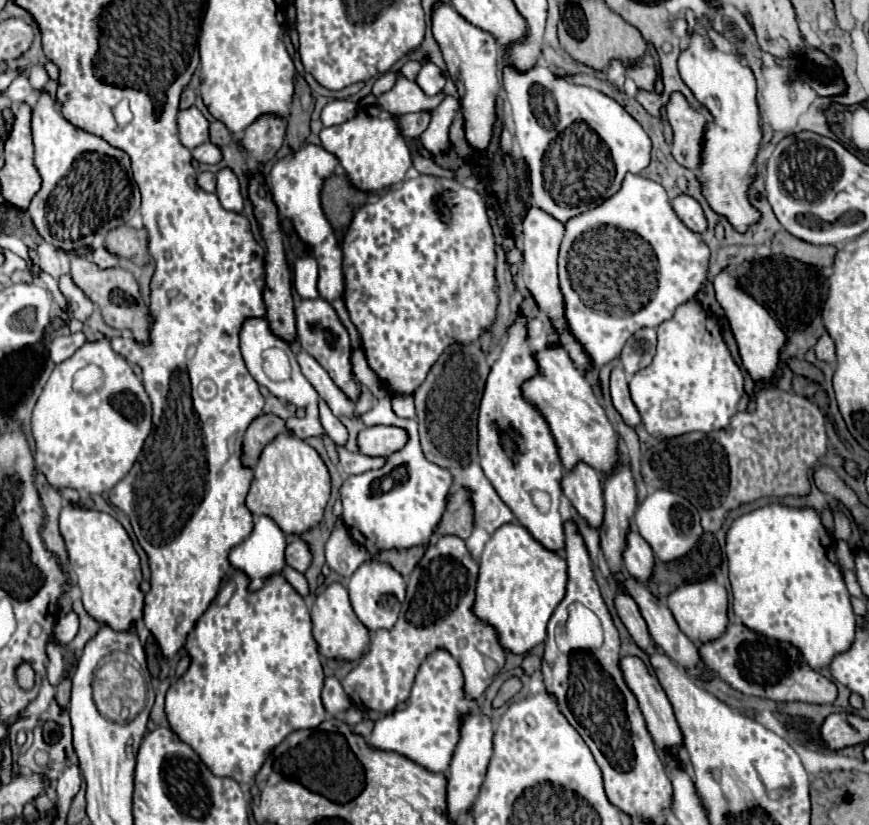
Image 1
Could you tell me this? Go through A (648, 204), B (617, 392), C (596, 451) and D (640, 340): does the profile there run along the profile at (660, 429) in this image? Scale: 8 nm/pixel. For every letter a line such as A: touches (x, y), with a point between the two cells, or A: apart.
A: touches (675, 311)
B: touches (633, 402)
C: apart
D: touches (653, 355)

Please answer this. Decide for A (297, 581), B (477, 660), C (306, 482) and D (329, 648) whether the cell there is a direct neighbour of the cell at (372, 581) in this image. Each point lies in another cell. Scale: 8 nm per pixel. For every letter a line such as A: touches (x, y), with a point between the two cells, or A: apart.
A: apart
B: touches (398, 614)
C: apart
D: touches (353, 610)

